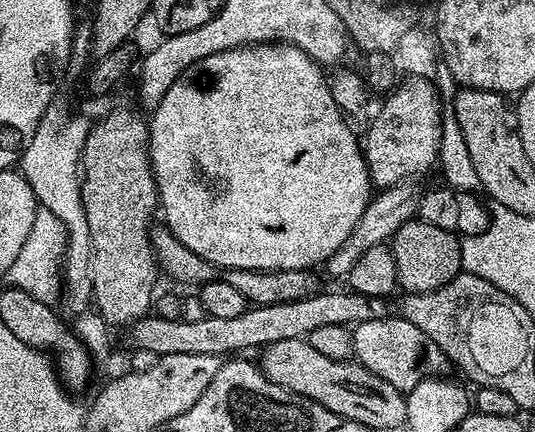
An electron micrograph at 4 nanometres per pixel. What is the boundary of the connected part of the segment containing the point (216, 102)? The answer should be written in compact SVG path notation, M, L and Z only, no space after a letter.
M258 42L254 46L239 46L226 52L214 52L206 60L198 60L174 84L170 92L162 96L158 108L151 111L148 122L148 156L152 160L152 175L156 177L158 206L164 210L163 225L190 252L202 256L211 266L224 270L306 270L327 263L338 248L354 232L354 224L362 220L368 203L374 197L374 185L368 174L367 161L364 159L362 142L354 132L346 128L342 112L331 95L329 79L324 79L325 71L320 63L296 46L287 46L284 42Z

